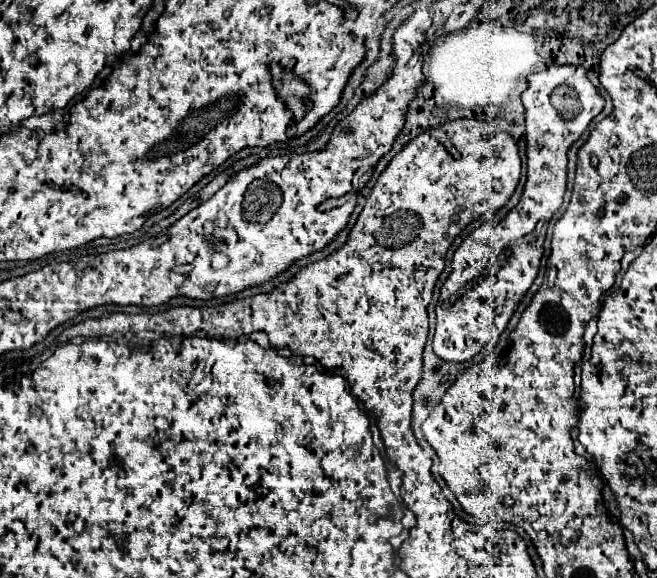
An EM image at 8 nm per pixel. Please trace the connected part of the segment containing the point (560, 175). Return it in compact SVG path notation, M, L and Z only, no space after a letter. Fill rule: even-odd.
M553 66L549 70L531 74L527 78L527 82L529 82L529 86L521 96L526 116L527 184L525 184L525 190L523 190L519 204L497 226L492 227L492 222L486 222L473 230L463 240L463 244L457 248L457 252L453 256L453 272L441 288L441 298L437 304L437 330L433 336L435 354L447 362L467 362L475 354L479 354L481 348L487 346L489 342L495 342L495 344L499 342L501 332L507 328L513 312L519 308L523 296L527 294L533 280L537 278L549 220L561 208L563 196L565 196L567 150L587 130L589 122L605 106L603 96L591 84L591 80L587 78L587 70L583 66ZM491 258L497 258L497 260L501 258L503 265L499 266L498 270L492 270L488 274Z

